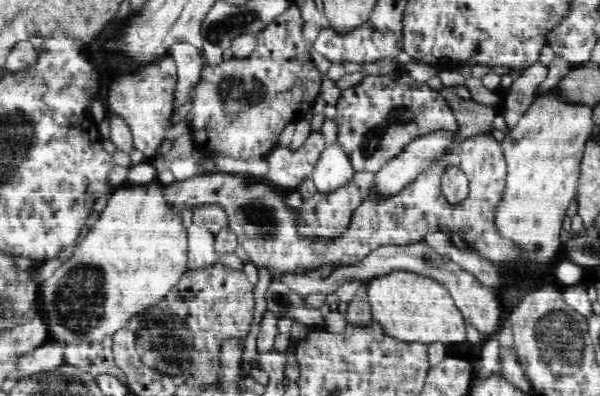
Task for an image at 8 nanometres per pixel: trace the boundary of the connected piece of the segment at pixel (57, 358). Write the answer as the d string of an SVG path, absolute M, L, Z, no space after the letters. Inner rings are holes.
M48 341L18 359L18 367L24 376L49 372L64 364L64 342Z

